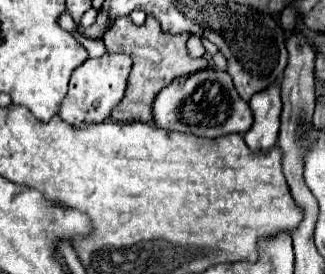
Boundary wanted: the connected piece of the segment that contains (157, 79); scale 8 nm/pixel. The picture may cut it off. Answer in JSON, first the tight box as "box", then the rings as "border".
{"box":[104,17,208,123],"border":[[[118,17],[118,21],[114,21],[112,29],[108,29],[108,33],[104,35],[104,45],[106,45],[106,53],[126,53],[128,57],[132,57],[134,65],[132,65],[132,73],[128,79],[128,89],[124,99],[120,101],[120,105],[112,111],[110,119],[112,121],[120,121],[120,123],[132,123],[132,121],[140,121],[140,123],[150,123],[152,121],[152,99],[174,79],[178,77],[188,77],[196,71],[202,71],[208,67],[208,59],[192,59],[186,51],[186,43],[180,41],[180,35],[166,35],[160,33],[160,25],[154,17],[146,17],[146,23],[142,27],[136,27],[130,23],[128,17]]]}

